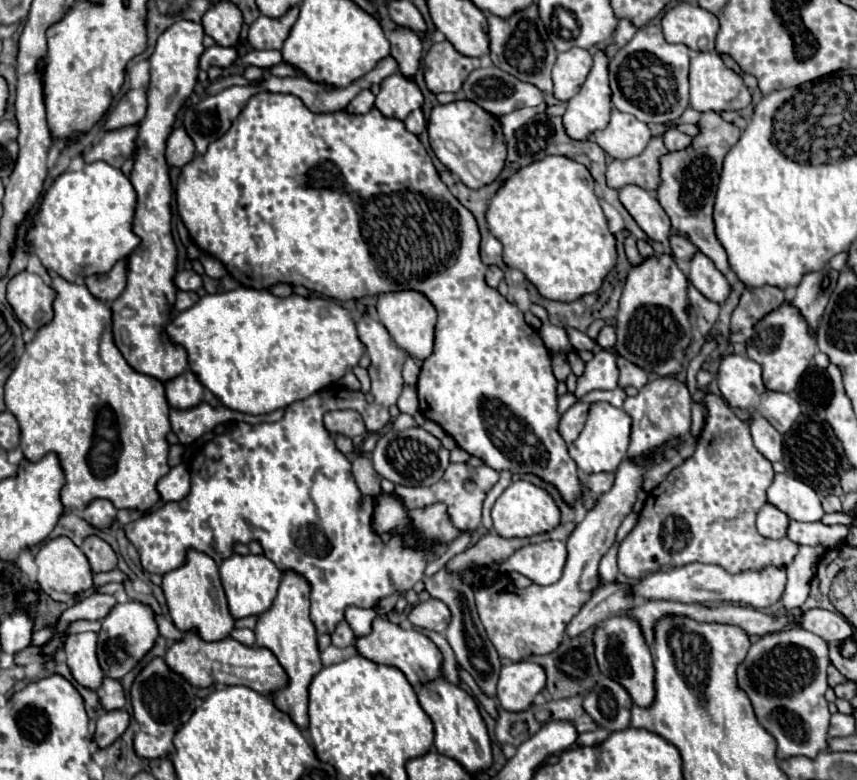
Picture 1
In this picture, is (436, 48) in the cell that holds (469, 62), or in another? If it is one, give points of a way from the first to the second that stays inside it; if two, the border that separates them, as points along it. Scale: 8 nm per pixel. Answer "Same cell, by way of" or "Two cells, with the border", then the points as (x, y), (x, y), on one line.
Same cell, by way of (461, 61), (448, 48)

